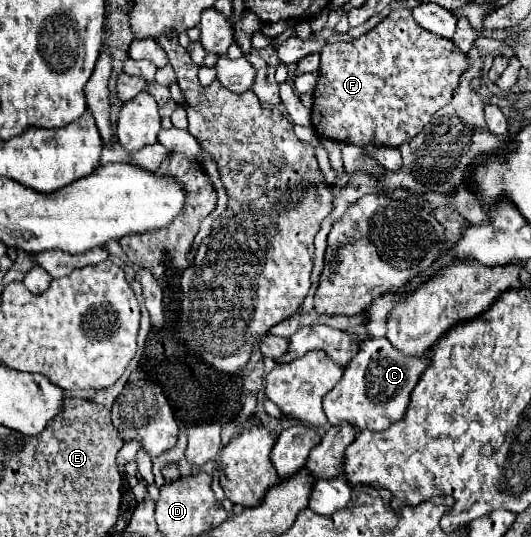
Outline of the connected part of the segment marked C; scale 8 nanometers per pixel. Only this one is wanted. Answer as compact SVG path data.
M368 337L360 341L358 353L344 367L342 379L324 397L324 413L328 421L332 425L348 421L360 431L382 431L390 427L394 421L402 419L402 413L410 403L410 393L428 365L430 349L422 355L406 355L400 353L386 337Z

